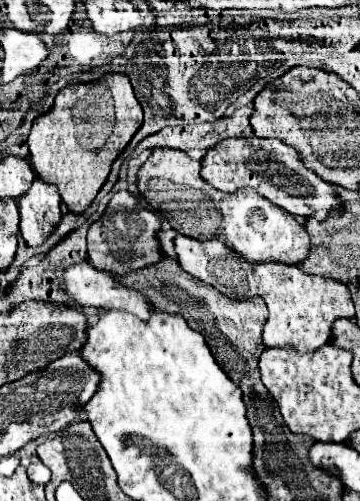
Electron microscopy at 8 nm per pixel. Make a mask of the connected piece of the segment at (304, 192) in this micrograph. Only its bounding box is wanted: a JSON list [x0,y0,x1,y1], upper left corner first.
[201,137,343,221]

